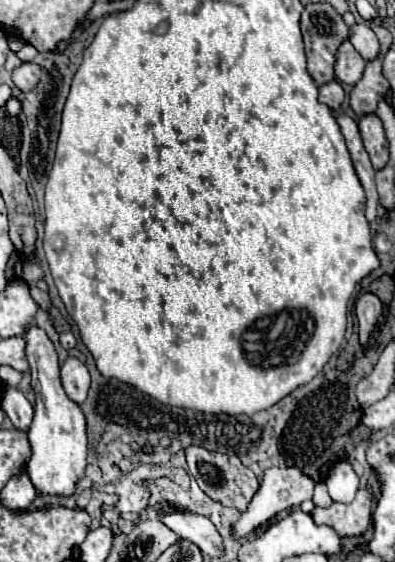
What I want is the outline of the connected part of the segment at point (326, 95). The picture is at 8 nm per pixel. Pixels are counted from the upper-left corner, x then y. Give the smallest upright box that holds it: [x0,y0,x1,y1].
[318,81,346,109]

